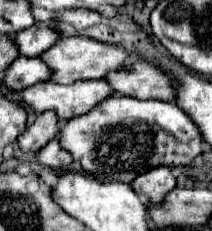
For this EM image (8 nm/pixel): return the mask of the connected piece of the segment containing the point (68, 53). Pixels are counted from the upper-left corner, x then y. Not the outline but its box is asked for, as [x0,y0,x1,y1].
[39,39,129,85]

